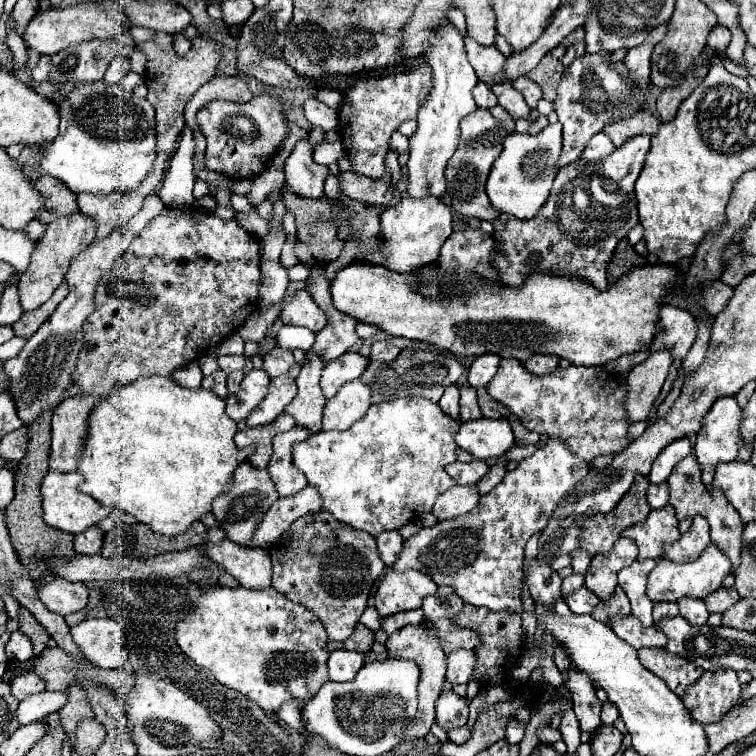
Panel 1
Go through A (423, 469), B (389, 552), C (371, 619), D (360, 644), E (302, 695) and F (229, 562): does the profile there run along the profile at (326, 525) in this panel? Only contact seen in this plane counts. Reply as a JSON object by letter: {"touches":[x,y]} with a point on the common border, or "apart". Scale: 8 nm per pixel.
{"A":{"touches":[347,524]},"B":{"touches":[379,552]},"C":{"touches":[361,614]},"D":{"touches":[346,639]},"E":{"touches":[305,607]},"F":{"touches":[271,566]}}

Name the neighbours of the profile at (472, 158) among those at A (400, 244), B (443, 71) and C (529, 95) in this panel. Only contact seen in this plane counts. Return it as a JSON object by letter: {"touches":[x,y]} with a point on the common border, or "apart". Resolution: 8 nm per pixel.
{"A":{"touches":[447,204]},"B":{"touches":[455,149]},"C":"apart"}

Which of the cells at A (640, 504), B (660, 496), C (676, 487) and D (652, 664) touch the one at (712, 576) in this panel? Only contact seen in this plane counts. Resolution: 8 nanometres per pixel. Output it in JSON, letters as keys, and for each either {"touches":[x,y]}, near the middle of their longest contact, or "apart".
{"A":"apart","B":"apart","C":{"touches":[725,554]},"D":"apart"}

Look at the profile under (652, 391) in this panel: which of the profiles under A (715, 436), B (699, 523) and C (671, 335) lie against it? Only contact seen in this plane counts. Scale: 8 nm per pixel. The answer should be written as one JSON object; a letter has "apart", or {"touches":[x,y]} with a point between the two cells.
{"A":"apart","B":"apart","C":{"touches":[664,349]}}

